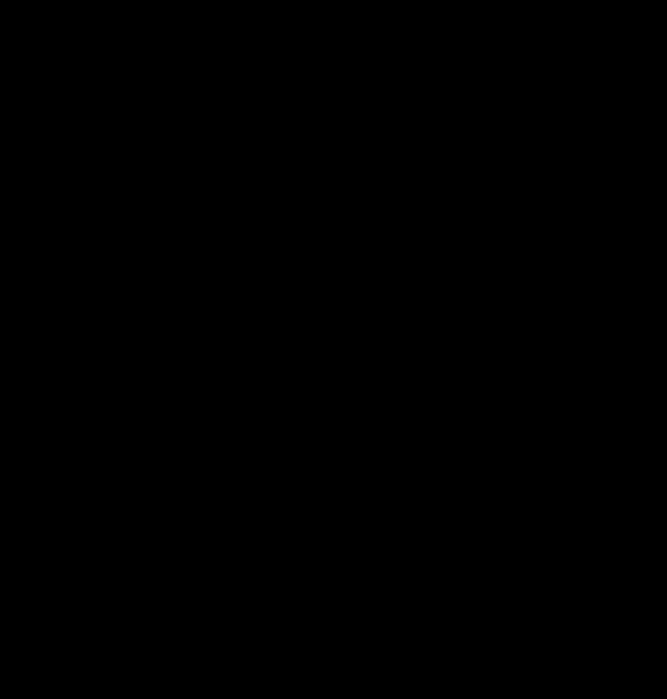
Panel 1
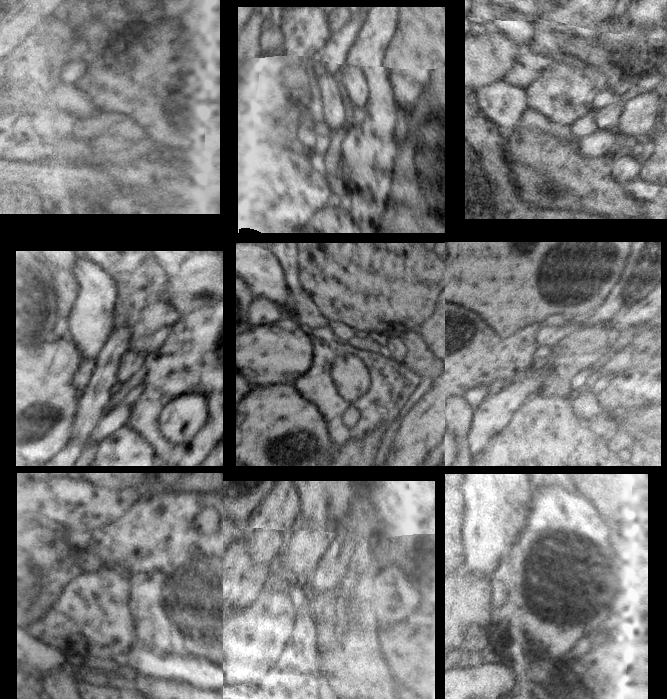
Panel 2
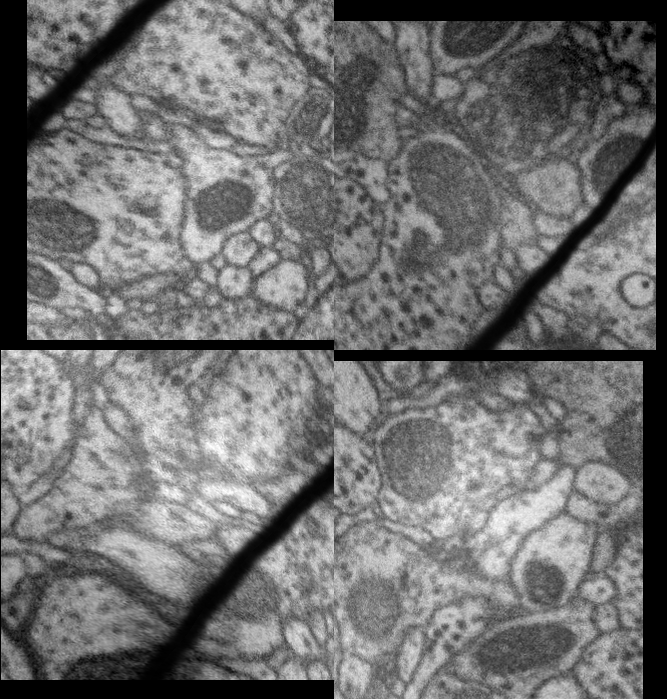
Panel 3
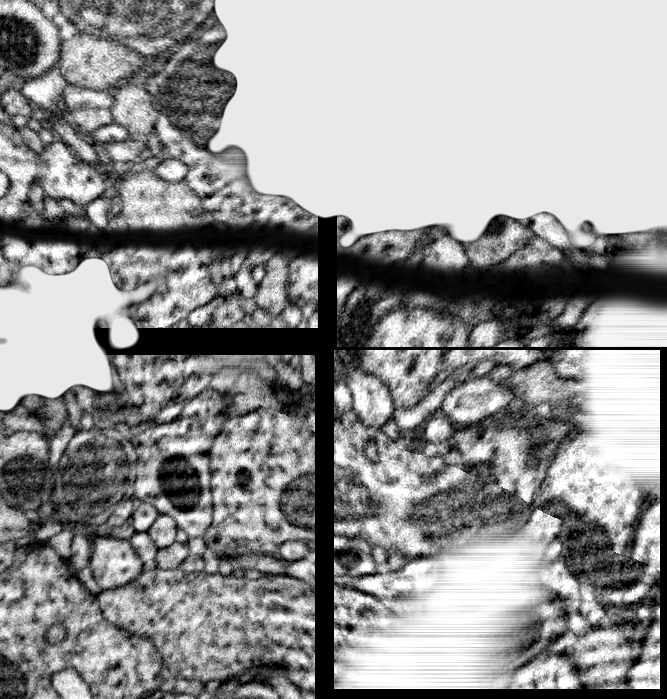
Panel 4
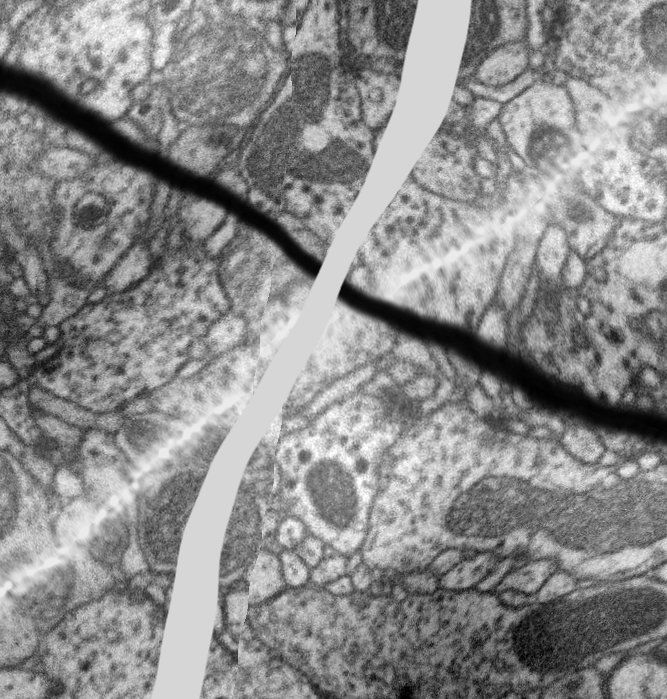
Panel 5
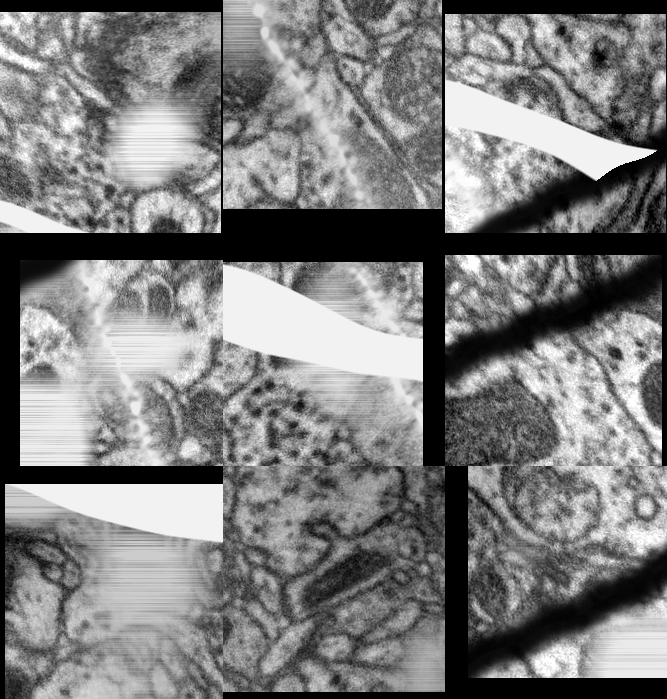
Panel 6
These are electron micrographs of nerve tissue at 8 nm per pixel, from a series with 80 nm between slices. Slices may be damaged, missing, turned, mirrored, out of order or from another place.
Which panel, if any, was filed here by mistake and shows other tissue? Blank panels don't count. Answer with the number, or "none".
2

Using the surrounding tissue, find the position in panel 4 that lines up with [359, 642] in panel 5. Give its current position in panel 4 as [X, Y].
[210, 614]

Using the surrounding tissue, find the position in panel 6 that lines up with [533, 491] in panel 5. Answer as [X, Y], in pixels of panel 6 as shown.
[483, 402]

